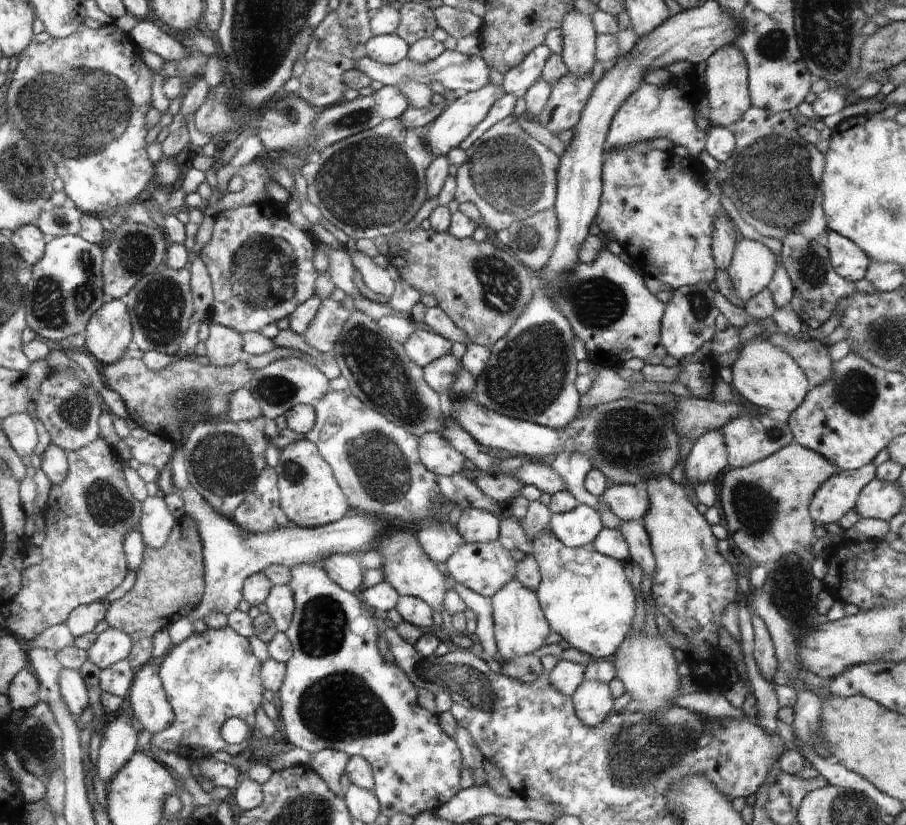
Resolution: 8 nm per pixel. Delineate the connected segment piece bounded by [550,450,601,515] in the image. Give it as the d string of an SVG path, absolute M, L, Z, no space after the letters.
M572 450L558 454L550 465L550 468L564 480L566 491L572 494L579 504L590 506L600 515L599 502L601 500L584 488L584 480L592 467L588 454L572 452Z

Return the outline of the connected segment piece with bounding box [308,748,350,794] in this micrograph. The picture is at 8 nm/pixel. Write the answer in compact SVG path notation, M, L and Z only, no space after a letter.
M324 748L312 754L308 766L326 779L328 786L332 786L332 790L338 794L345 789L340 788L340 778L346 772L349 760L350 757L344 751Z

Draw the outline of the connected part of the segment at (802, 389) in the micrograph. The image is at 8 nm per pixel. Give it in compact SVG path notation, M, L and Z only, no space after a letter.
M752 339L744 345L737 360L731 366L732 382L735 390L749 402L749 406L784 410L794 413L806 400L810 384L807 373L799 363L782 347L776 346L769 339Z

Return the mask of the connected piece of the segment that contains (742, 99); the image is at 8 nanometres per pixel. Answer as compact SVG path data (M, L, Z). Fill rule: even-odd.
M734 45L723 46L706 61L705 86L708 101L708 118L713 126L730 126L744 117L750 109L750 97L746 78L750 78L750 68L746 68L746 55Z

